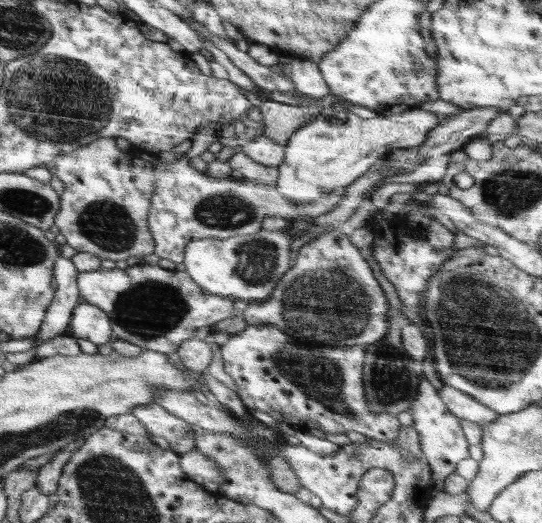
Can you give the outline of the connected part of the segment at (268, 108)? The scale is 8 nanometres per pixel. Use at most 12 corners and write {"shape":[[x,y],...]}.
{"shape":[[263,99],[263,136],[284,146],[320,106]]}

